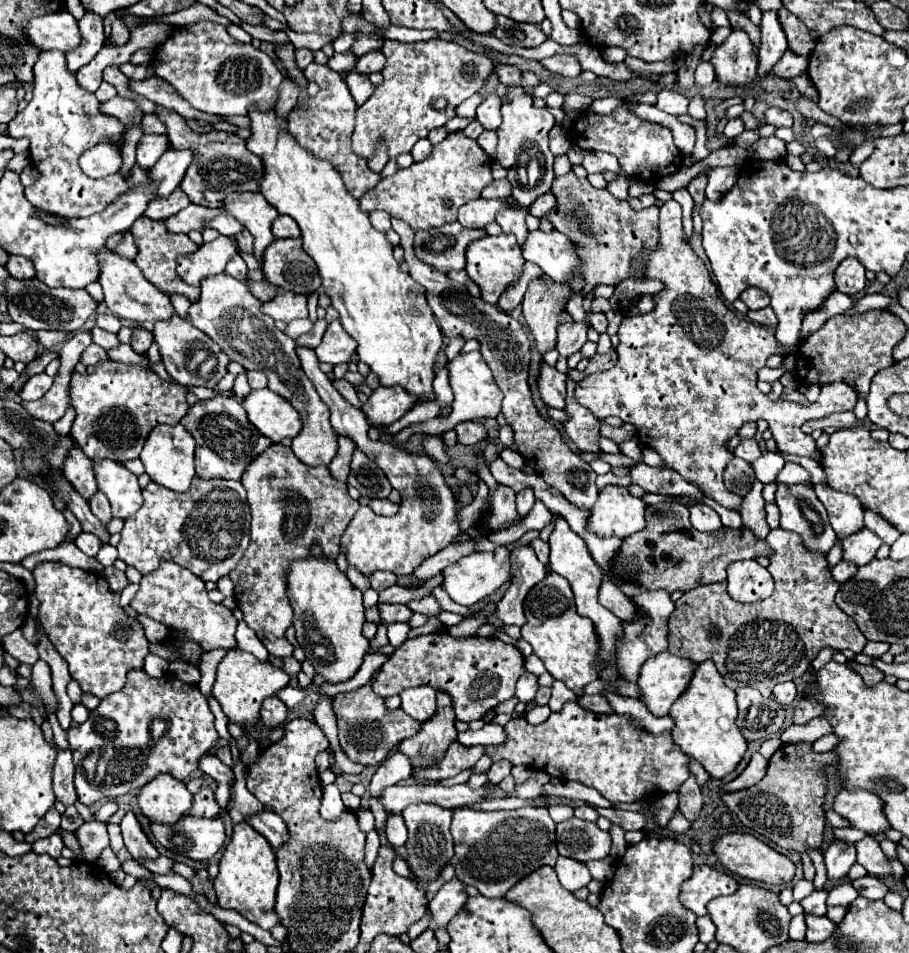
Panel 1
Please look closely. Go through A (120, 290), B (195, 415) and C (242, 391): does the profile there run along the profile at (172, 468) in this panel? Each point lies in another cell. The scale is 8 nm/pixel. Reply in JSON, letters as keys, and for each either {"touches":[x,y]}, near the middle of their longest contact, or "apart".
{"A":"apart","B":{"touches":[195,445]},"C":"apart"}

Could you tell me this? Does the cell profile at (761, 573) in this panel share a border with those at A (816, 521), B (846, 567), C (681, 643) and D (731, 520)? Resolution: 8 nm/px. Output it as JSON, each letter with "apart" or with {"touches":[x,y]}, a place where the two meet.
{"A":"apart","B":"apart","C":{"touches":[756,600]},"D":"apart"}

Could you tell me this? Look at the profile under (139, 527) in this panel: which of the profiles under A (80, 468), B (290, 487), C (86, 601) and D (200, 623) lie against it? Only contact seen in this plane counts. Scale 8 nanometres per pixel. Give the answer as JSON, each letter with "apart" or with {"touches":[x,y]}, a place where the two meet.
{"A":"apart","B":{"touches":[249,527]},"C":"apart","D":{"touches":[177,564]}}

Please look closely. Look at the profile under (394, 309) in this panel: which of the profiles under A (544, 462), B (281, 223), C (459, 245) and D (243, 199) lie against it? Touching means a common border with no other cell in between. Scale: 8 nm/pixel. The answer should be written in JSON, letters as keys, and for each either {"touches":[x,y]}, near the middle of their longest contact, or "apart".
{"A":{"touches":[428,304]},"B":{"touches":[293,220]},"C":"apart","D":{"touches":[269,202]}}

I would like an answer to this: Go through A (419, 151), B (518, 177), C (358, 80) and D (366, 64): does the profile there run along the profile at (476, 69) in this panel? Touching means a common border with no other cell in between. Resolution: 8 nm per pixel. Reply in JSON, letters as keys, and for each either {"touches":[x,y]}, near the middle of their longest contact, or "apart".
{"A":{"touches":[417,141]},"B":"apart","C":{"touches":[369,97]},"D":{"touches":[385,59]}}

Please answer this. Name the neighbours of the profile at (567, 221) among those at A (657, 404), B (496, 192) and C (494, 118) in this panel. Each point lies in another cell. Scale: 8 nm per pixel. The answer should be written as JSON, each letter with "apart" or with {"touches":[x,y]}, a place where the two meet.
{"A":{"touches":[658,233]},"B":"apart","C":"apart"}

